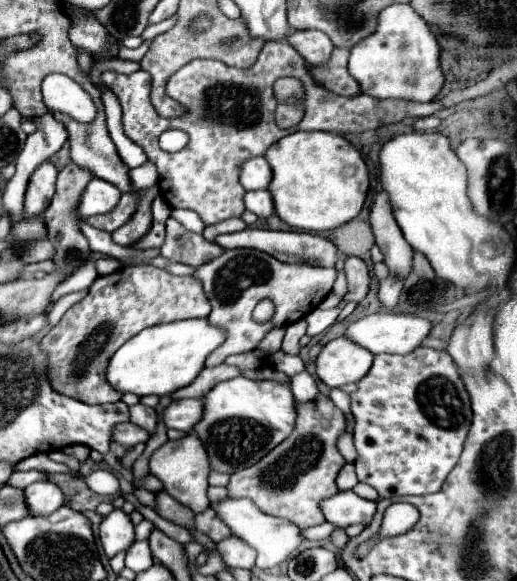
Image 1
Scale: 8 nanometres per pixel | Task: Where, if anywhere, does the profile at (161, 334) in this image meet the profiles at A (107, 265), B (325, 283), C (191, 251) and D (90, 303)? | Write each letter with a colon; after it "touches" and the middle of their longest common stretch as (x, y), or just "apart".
A: apart
B: touches (220, 343)
C: apart
D: touches (134, 335)

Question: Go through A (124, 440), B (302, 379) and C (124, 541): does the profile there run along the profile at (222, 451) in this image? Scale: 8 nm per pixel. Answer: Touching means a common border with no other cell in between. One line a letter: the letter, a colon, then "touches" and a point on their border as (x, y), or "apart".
A: apart
B: touches (292, 393)
C: apart

